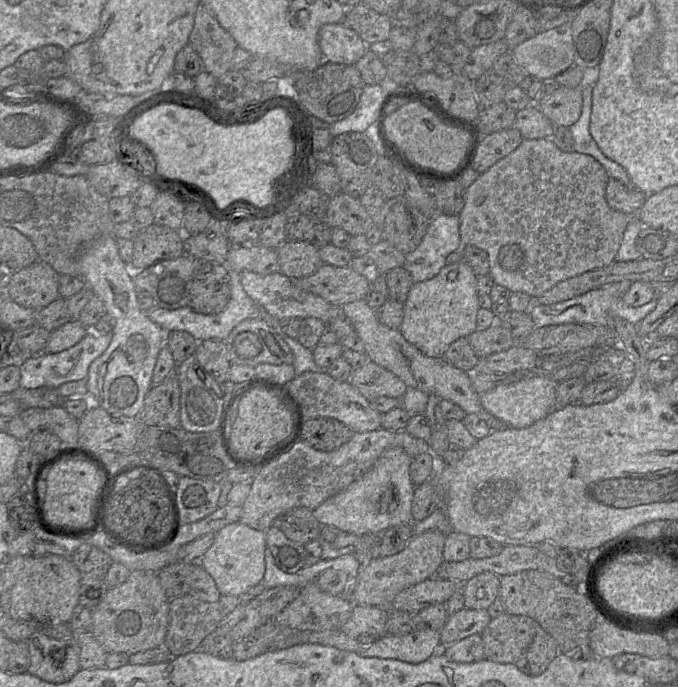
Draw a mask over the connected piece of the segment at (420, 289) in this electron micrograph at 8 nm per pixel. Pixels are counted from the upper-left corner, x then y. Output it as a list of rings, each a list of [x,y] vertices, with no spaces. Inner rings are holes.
[[[465,261],[444,266],[432,279],[414,283],[403,303],[403,321],[399,328],[404,338],[423,354],[441,358],[448,347],[477,330],[480,309],[474,270]]]

